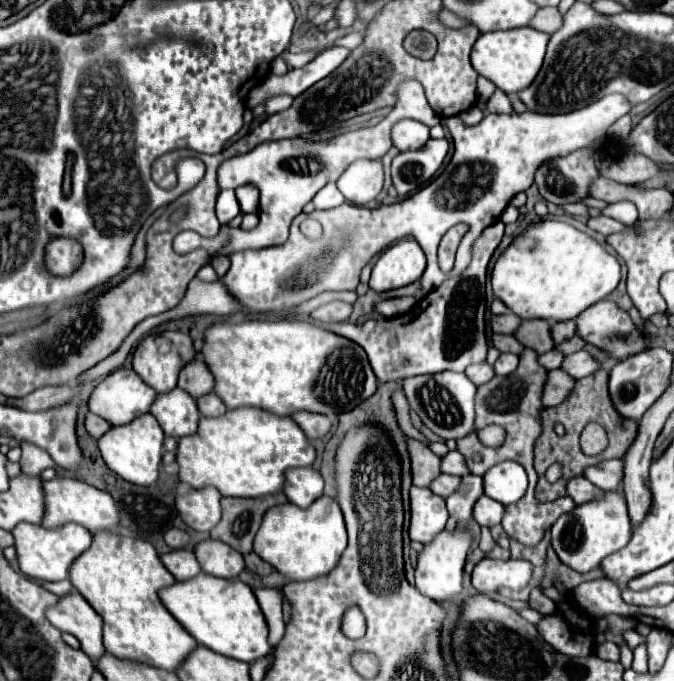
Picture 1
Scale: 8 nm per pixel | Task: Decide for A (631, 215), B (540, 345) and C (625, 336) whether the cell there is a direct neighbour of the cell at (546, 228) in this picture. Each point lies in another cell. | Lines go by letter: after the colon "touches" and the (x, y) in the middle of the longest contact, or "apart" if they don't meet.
A: apart
B: touches (536, 318)
C: touches (590, 306)

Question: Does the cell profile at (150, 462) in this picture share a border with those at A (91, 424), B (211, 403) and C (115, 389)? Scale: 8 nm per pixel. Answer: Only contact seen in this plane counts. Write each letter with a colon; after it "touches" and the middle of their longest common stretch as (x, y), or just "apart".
A: touches (104, 432)
B: apart
C: touches (132, 420)

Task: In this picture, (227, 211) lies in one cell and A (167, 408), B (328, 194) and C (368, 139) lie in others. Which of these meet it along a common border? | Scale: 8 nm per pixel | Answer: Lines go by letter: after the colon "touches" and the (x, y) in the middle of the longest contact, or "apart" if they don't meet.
A: apart
B: apart
C: touches (227, 188)

